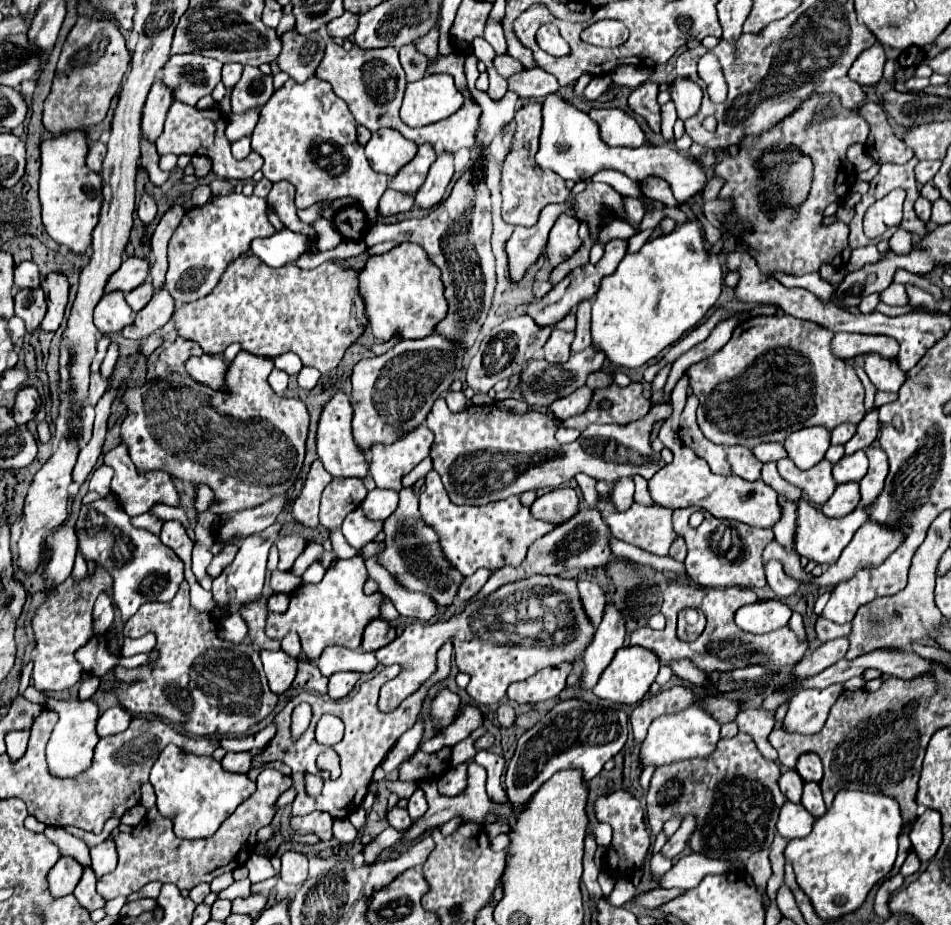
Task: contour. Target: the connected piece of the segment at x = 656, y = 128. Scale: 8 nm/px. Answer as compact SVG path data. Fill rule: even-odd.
M648 81L632 91L628 103L640 117L646 119L648 127L654 133L660 133L660 105L656 101L656 95L658 95L658 85Z

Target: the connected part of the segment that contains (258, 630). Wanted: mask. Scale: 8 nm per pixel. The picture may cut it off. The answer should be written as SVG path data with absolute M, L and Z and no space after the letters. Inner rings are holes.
M260 597L258 601L246 605L246 609L242 609L242 619L246 621L248 625L248 635L252 639L252 645L258 649L258 651L280 651L280 641L276 639L270 639L266 637L264 633L264 621L266 621L266 597Z

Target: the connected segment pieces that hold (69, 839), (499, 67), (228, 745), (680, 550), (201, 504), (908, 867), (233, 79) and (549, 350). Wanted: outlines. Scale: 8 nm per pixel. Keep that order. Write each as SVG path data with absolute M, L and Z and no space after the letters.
M46 827L44 829L44 835L54 843L58 845L60 853L62 855L72 855L76 861L80 861L84 867L90 865L90 849L86 845L82 845L80 839L74 839L70 833L64 833L64 829L56 829L56 827Z
M496 55L494 61L492 61L494 69L504 77L504 79L510 79L514 73L520 73L524 67L520 65L520 61L508 57L508 55Z
M270 723L260 733L250 735L250 737L242 737L242 739L226 739L226 737L222 737L220 747L224 751L262 751L268 745L268 741L274 737L274 731L276 731L276 727Z
M676 537L674 543L670 545L670 553L668 553L672 559L676 561L684 561L686 559L686 545L684 545L684 539L682 537Z
M198 485L196 487L196 503L194 503L196 511L206 511L208 505L212 503L212 499L214 499L214 495L206 485Z
M910 849L910 853L908 853L908 857L906 857L906 861L904 861L904 865L902 865L900 873L902 873L904 877L908 877L908 875L916 873L918 869L920 869L920 859L918 859L918 857L916 857L916 853Z
M240 63L224 65L224 69L222 69L222 83L226 85L226 89L232 89L238 83L240 75L242 75L242 65Z
M554 329L550 341L544 345L544 359L550 363L564 363L570 357L570 343L574 333Z

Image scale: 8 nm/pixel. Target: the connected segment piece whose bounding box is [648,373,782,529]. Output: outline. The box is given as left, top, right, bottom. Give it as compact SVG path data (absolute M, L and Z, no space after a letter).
M684 373L680 377L680 381L676 383L670 403L674 407L674 413L670 419L666 419L662 423L662 429L658 433L660 441L674 453L674 461L666 467L662 467L650 481L648 481L648 491L652 495L652 499L662 505L662 507L670 507L670 509L678 509L678 507L688 507L688 505L696 505L696 507L704 507L708 513L712 513L714 517L724 517L724 519L736 519L742 521L746 525L752 527L764 527L764 529L772 529L780 517L782 517L782 505L778 503L778 493L768 487L764 481L744 481L736 475L714 475L708 467L708 463L704 459L700 459L696 453L692 453L692 449L680 445L680 439L676 437L676 429L678 429L678 419L680 413L684 409L684 401L686 401L686 391L688 391L688 375Z

